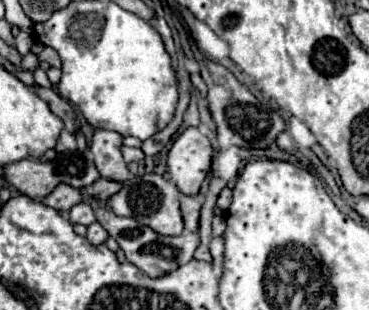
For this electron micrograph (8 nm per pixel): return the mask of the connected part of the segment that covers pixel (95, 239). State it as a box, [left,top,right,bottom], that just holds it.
[85,222,109,246]

